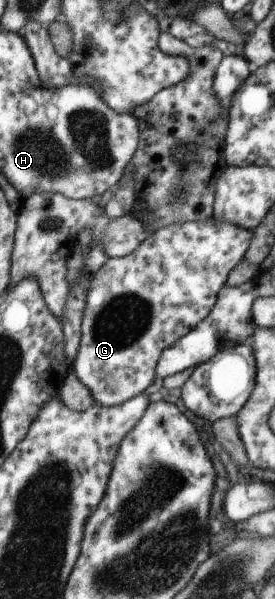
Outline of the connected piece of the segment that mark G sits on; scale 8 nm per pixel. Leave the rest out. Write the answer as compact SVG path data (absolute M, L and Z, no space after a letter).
M211 216L201 222L188 222L182 225L171 225L160 228L154 234L147 235L147 238L126 257L111 257L107 259L107 262L96 272L88 288L86 307L84 308L82 318L82 335L79 341L78 353L74 358L71 368L71 371L76 374L76 377L83 383L83 386L89 389L95 404L102 407L123 404L135 398L139 393L142 393L151 384L153 378L155 378L156 366L161 353L172 344L175 344L182 336L185 336L185 333L192 331L211 312L211 309L216 305L218 292L227 282L229 272L243 261L245 251L249 248L253 235L253 231L243 231L232 224L216 221Z

